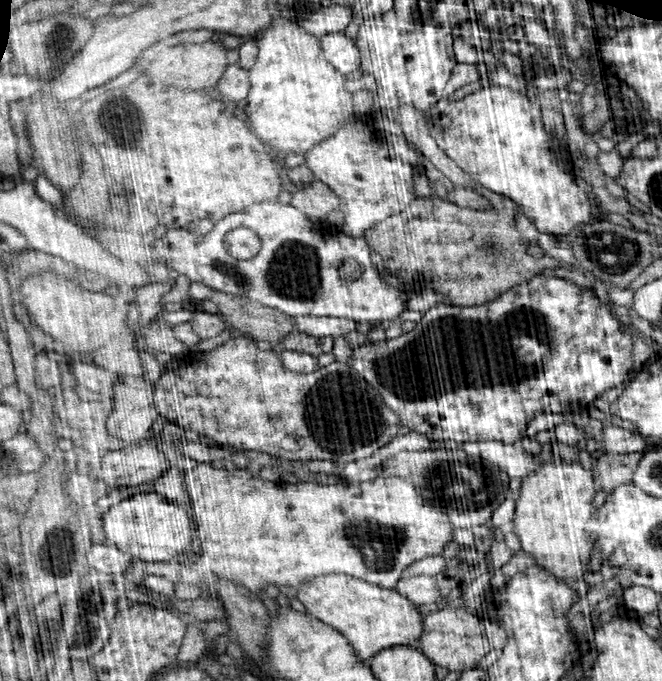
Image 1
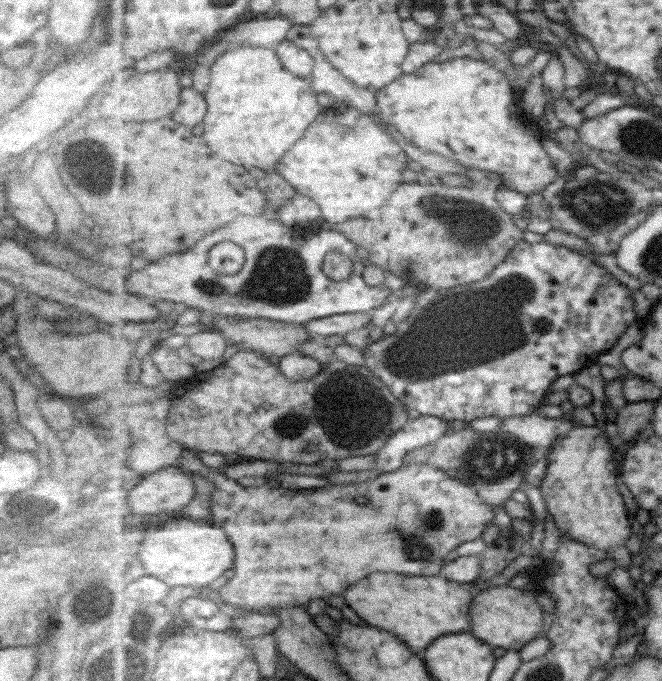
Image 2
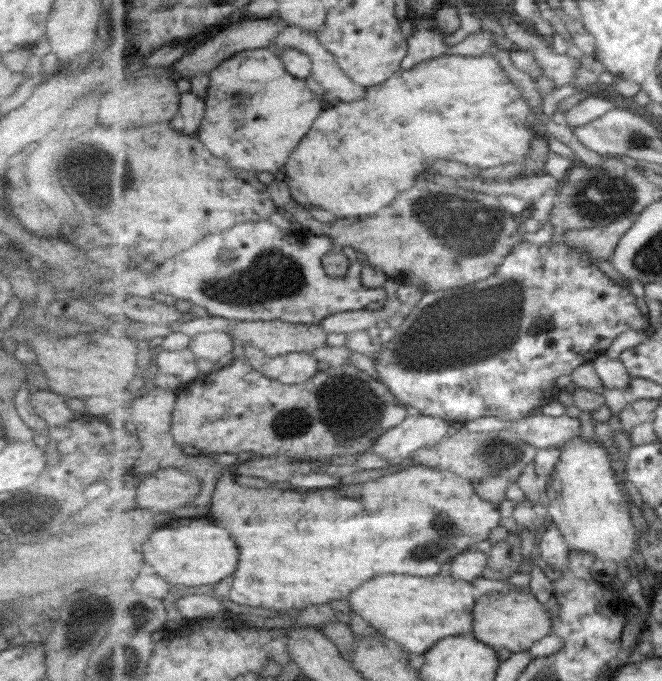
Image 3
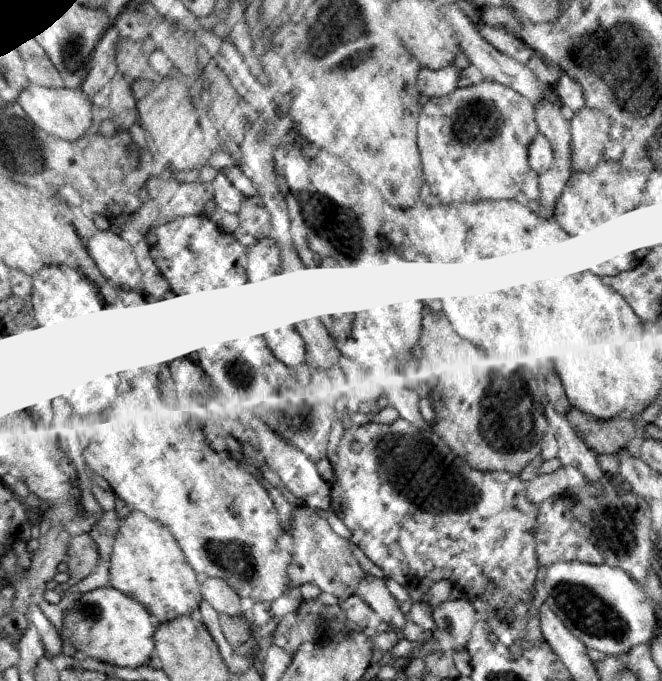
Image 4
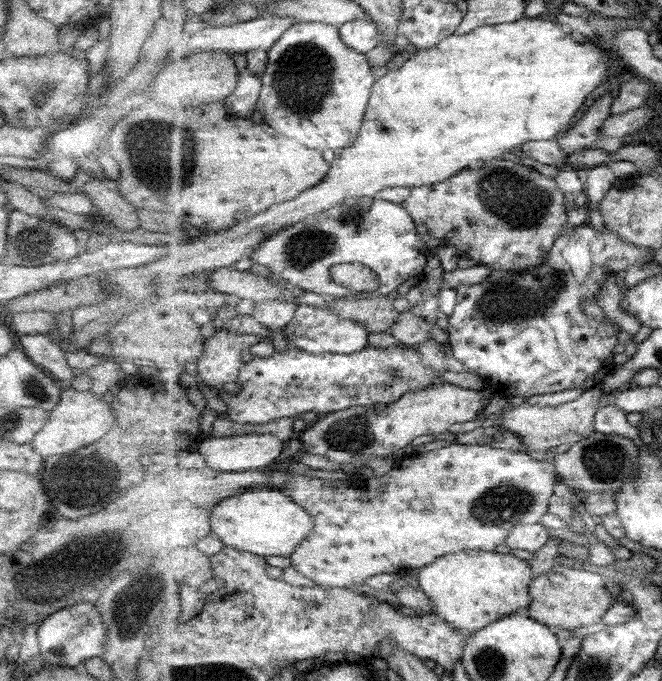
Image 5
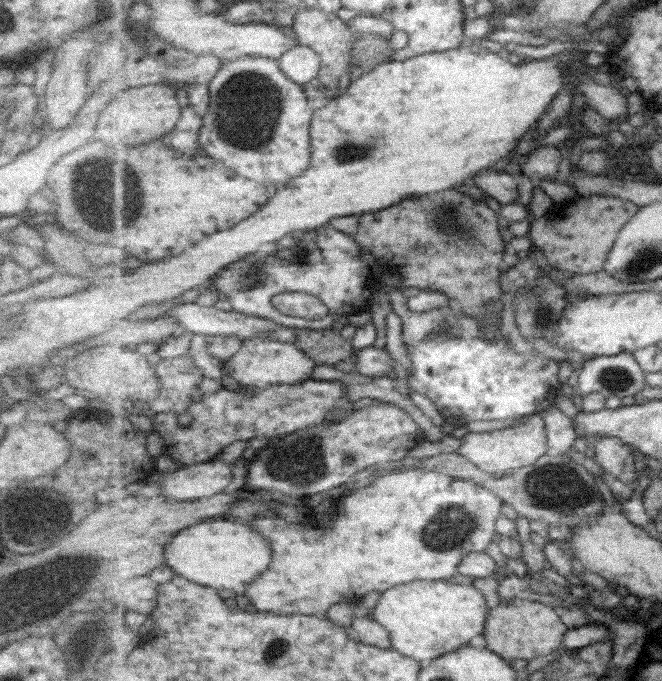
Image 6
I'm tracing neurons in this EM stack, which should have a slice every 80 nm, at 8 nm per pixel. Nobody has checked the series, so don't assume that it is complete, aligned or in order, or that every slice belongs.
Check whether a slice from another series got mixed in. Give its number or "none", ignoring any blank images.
none

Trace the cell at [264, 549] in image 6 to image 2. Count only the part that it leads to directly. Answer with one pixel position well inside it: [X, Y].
[186, 553]

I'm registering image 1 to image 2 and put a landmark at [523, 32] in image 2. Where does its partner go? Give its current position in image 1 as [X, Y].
[571, 67]

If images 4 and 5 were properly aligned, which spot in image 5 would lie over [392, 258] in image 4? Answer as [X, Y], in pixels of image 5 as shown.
[366, 214]

